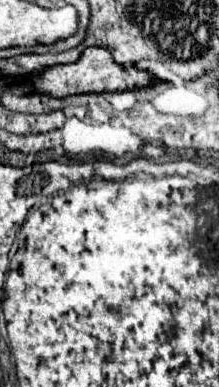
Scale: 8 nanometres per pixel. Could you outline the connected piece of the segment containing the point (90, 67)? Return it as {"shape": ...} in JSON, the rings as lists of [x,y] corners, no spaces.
{"shape":[[[89,47],[85,49],[83,57],[71,65],[55,65],[45,69],[39,77],[31,79],[31,85],[39,93],[47,93],[53,97],[67,97],[77,93],[115,93],[115,91],[133,91],[151,85],[155,77],[149,71],[137,67],[121,67],[113,61],[111,53],[103,47]]]}

